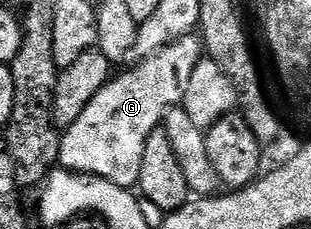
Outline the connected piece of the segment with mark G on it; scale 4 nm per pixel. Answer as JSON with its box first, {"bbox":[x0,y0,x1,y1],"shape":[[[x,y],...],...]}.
{"bbox":[59,33,203,189],"shape":[[[191,33],[154,54],[150,63],[145,64],[148,65],[145,69],[137,73],[124,73],[121,77],[113,76],[104,84],[102,91],[90,99],[90,107],[86,107],[86,111],[82,111],[82,115],[78,115],[78,119],[74,119],[74,123],[63,130],[59,168],[68,169],[72,173],[91,173],[93,177],[105,177],[124,189],[139,186],[146,141],[156,129],[161,128],[168,110],[183,104],[190,77],[203,57],[203,40]]]}

